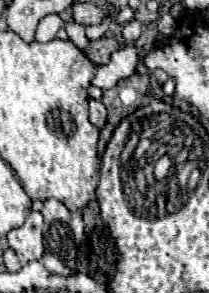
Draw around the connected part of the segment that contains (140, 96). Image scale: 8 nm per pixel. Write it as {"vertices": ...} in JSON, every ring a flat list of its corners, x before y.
{"vertices":[[133,74,129,78,123,78,117,82,115,88,103,91,101,102,105,104,109,118,107,124,101,130,101,138,99,138,99,154,103,154,113,128,131,112,137,110,137,106,143,104,145,94,149,90,149,76,147,74]]}

